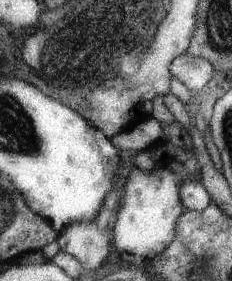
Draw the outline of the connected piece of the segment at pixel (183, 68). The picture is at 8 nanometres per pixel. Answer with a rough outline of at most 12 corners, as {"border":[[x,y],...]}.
{"border":[[185,52],[170,72],[189,88],[196,104],[215,71],[206,59]]}

